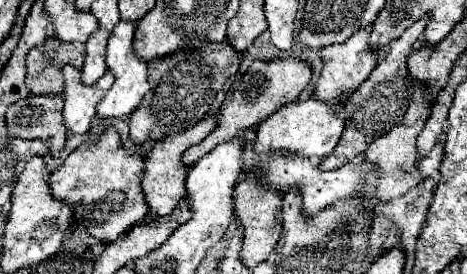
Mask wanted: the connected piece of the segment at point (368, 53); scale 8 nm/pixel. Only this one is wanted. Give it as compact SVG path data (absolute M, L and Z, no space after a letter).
M371 25L355 31L347 41L335 43L335 45L325 47L321 51L321 55L323 55L323 69L321 69L321 77L317 81L317 87L313 91L315 99L321 99L325 103L343 101L347 95L351 95L363 83L363 79L369 77L369 73L375 69L379 53L381 53L381 51L371 47L369 35L371 35Z

